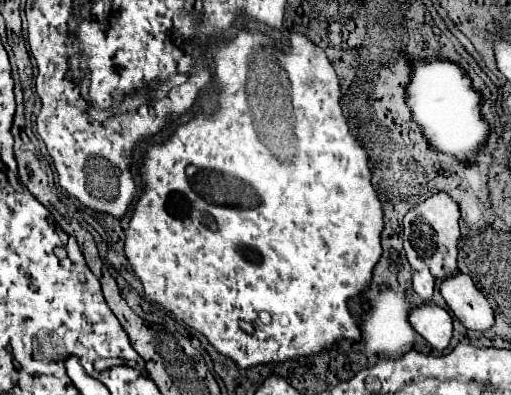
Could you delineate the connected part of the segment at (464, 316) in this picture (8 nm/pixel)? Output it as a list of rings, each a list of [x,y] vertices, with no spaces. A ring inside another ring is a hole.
[[[453,275],[441,283],[441,295],[465,329],[485,331],[493,325],[493,309],[469,275]]]

